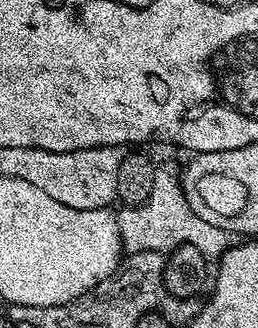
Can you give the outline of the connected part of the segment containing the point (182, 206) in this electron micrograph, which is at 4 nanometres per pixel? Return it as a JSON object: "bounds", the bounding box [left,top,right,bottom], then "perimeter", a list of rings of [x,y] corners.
{"bounds":[116,164,231,258],"perimeter":[[[169,164],[155,167],[155,182],[151,185],[151,194],[147,194],[142,204],[130,204],[122,207],[122,212],[116,213],[119,238],[126,253],[155,250],[168,254],[180,244],[190,244],[206,258],[220,258],[231,247],[231,234],[227,230],[203,222],[191,210],[178,176],[178,169],[173,169]]]}

